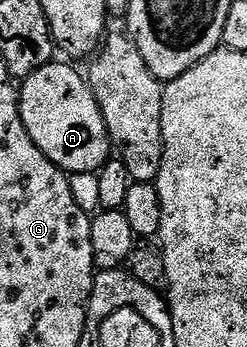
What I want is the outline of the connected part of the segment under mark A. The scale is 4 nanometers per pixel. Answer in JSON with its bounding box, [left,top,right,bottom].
[19,64,111,175]

